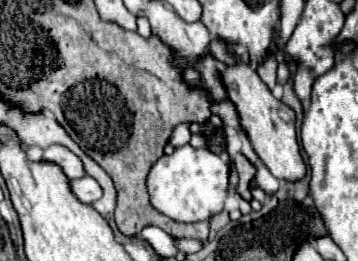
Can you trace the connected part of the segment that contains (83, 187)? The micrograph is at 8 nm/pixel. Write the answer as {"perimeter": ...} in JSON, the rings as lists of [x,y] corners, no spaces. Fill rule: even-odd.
{"perimeter":[[[88,175],[70,181],[70,189],[76,195],[76,199],[82,201],[82,203],[94,203],[96,199],[102,197],[100,185],[92,177],[88,177]]]}

